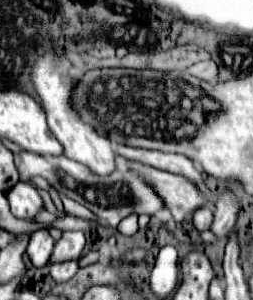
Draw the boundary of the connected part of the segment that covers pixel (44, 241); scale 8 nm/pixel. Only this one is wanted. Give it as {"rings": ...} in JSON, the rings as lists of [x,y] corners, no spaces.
{"rings":[[[45,230],[33,232],[29,246],[27,246],[27,256],[35,268],[41,268],[49,262],[49,256],[53,252],[53,244],[55,244],[55,240]]]}

